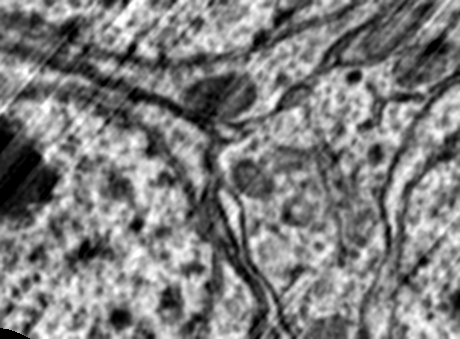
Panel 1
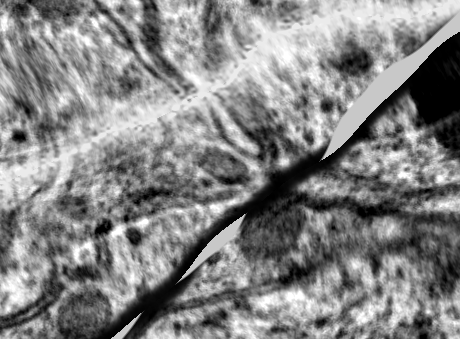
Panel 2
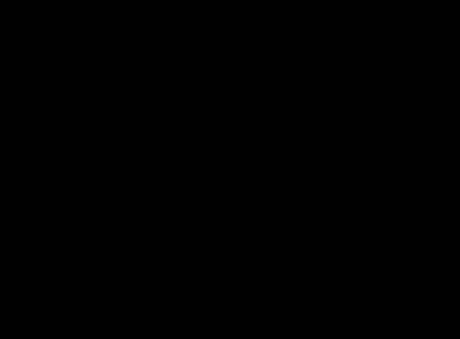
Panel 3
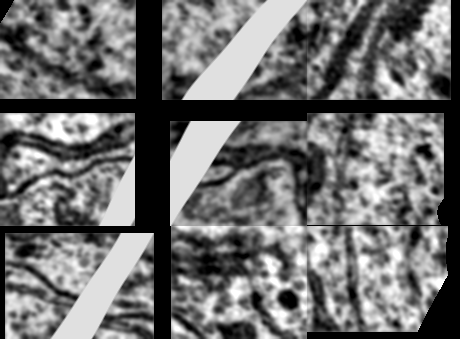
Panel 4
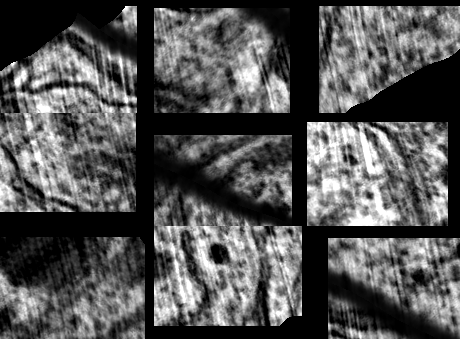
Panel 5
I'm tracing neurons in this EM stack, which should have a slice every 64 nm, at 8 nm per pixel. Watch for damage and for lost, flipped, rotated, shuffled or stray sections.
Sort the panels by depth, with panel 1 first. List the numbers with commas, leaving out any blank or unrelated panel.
1, 2, 4, 5

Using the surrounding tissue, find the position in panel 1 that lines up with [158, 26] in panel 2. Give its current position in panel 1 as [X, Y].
[249, 324]

